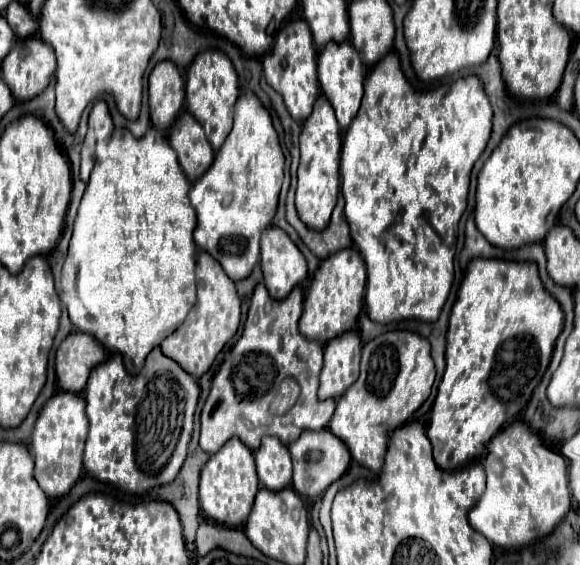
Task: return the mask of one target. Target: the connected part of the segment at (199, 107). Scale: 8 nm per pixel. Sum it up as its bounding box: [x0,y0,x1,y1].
[185,50,239,150]

